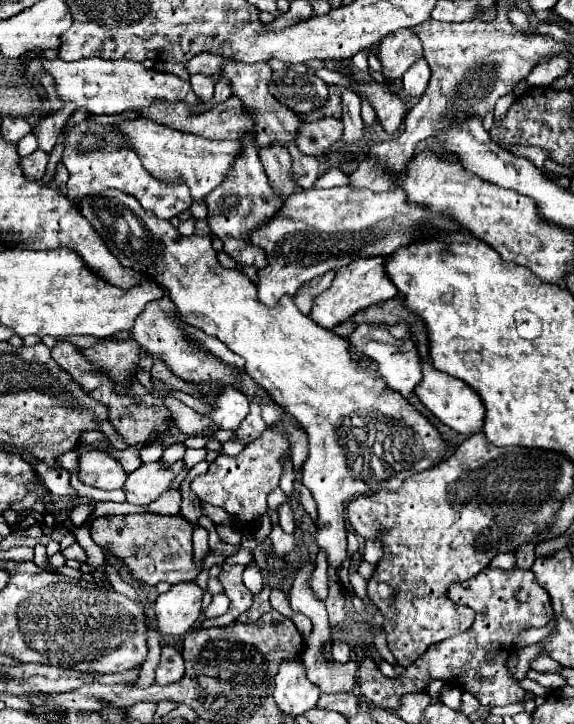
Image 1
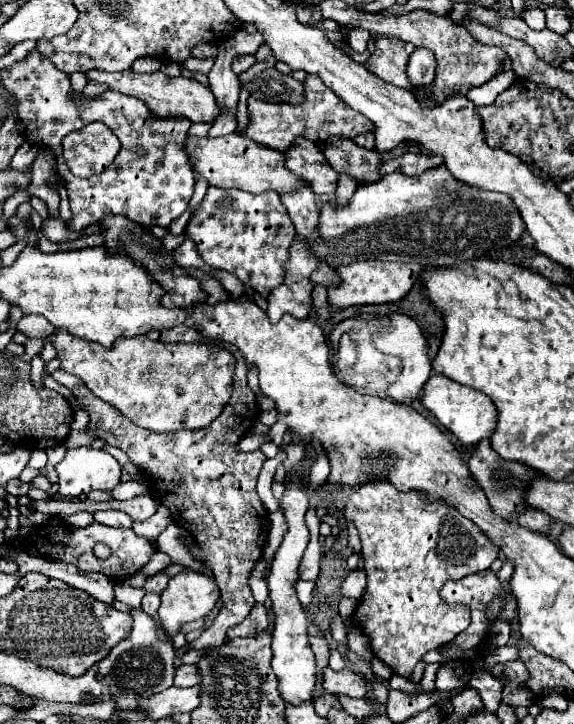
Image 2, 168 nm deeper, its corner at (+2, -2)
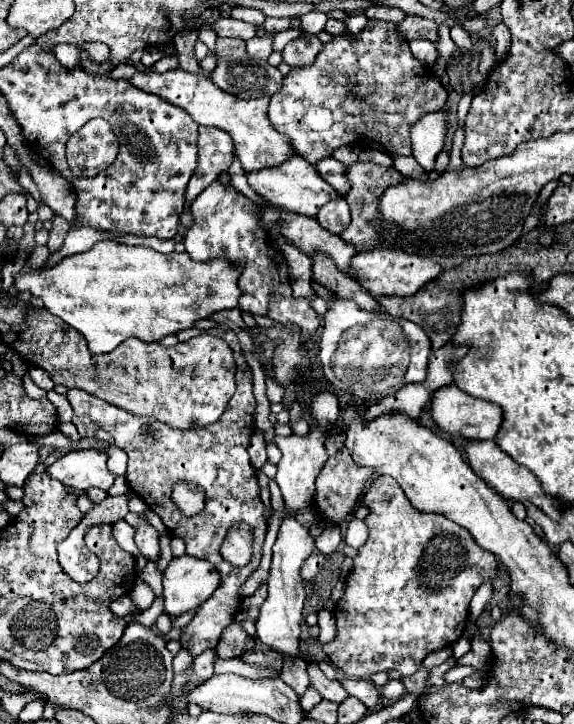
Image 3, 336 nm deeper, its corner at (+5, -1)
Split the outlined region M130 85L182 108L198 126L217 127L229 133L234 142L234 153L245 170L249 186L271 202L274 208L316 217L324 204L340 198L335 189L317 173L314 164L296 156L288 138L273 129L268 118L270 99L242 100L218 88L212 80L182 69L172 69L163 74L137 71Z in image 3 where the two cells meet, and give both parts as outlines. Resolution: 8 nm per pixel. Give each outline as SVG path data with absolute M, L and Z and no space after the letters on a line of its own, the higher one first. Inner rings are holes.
M172 69L163 74L137 71L131 78L130 85L182 108L198 126L217 127L229 133L234 142L234 153L245 172L281 165L285 159L294 154L288 138L275 131L268 118L270 99L242 100L218 88L212 80L182 69Z
M295 154L285 159L281 165L245 172L245 175L249 186L259 196L271 202L274 208L293 211L293 213L304 214L304 216L316 217L324 204L327 204L330 200L340 198L335 189L317 173L314 164Z

